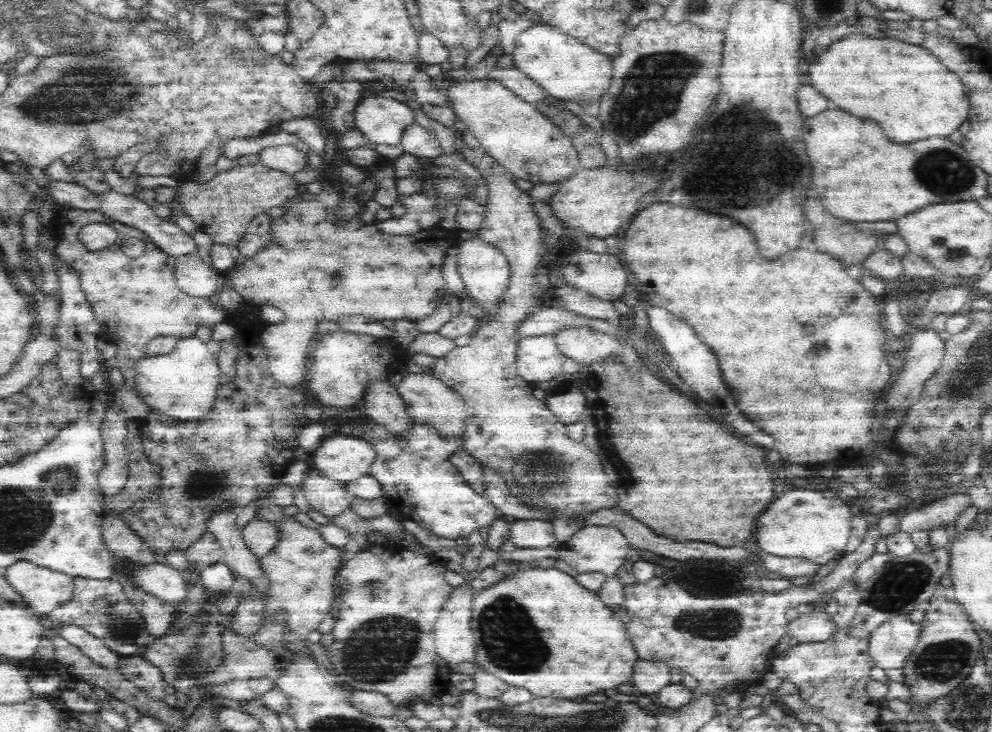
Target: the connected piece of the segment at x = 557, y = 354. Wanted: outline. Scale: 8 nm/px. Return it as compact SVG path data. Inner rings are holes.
M553 335L524 337L518 344L518 373L531 384L551 381L562 372L565 360Z

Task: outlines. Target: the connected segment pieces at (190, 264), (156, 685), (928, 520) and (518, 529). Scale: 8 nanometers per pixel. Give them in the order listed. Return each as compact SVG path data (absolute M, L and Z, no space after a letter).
M196 254L175 260L174 276L177 287L196 298L208 298L220 292L224 274L205 264Z
M141 656L126 657L121 661L121 674L136 686L150 692L154 697L165 695L164 671Z
M954 494L944 498L937 498L936 502L924 507L904 512L897 517L897 531L908 534L917 530L932 530L940 523L948 524L956 520L962 509L970 506L969 495Z
M517 519L511 521L510 540L516 548L548 548L555 544L551 522L542 520Z

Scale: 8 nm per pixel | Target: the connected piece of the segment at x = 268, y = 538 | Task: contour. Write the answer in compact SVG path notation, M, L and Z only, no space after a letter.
M260 509L254 511L254 516L241 526L241 533L251 553L259 559L266 558L270 552L274 552L282 540L280 523L264 517Z

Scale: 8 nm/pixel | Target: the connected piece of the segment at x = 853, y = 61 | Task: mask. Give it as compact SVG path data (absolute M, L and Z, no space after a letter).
M850 34L834 41L822 54L809 63L809 82L813 87L846 112L858 112L858 116L874 116L894 142L916 142L926 136L950 136L968 116L968 95L961 80L952 72L946 72L935 56L920 45L904 44L897 38L862 38L862 34Z

